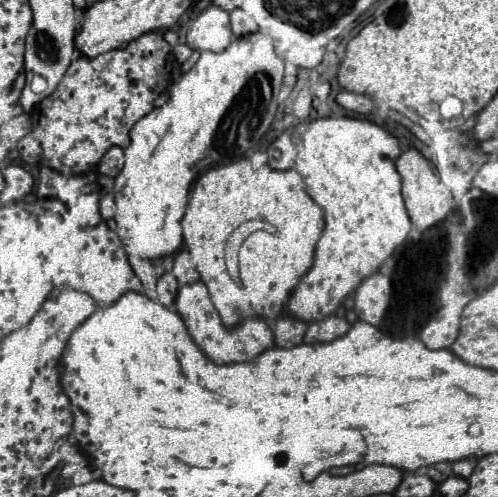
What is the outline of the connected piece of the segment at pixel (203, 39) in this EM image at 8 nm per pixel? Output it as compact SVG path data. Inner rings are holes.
M209 6L203 10L187 32L187 46L195 50L223 52L233 40L233 30L229 26L229 14L219 6Z

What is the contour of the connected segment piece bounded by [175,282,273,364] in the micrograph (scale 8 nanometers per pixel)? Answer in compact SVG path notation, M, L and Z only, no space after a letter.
M193 282L193 284L183 284L177 290L175 296L175 310L181 314L191 338L195 344L205 352L207 358L211 358L215 364L231 364L231 362L249 362L263 350L273 346L273 332L265 324L263 318L247 318L241 322L241 326L235 328L225 328L219 312L209 300L207 286L203 282Z

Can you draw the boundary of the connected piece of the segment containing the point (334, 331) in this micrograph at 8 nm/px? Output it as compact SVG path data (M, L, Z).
M329 316L321 322L313 322L307 328L305 334L305 342L313 344L313 342L331 342L335 338L341 338L345 332L349 330L349 322L345 318L339 316Z

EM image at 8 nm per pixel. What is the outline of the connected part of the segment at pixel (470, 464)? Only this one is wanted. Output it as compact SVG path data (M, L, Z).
M459 460L455 464L455 474L461 476L461 478L469 478L471 472L473 472L473 468L475 468L475 464L477 464L475 460Z

